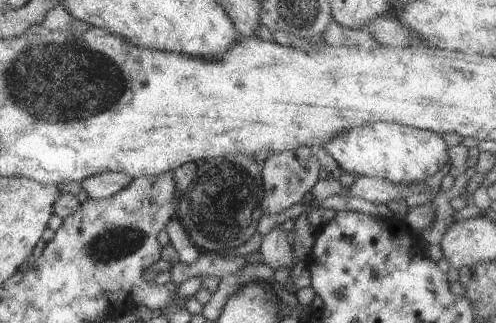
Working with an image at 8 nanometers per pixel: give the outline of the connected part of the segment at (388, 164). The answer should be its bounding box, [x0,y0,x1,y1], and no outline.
[324,122,449,184]

